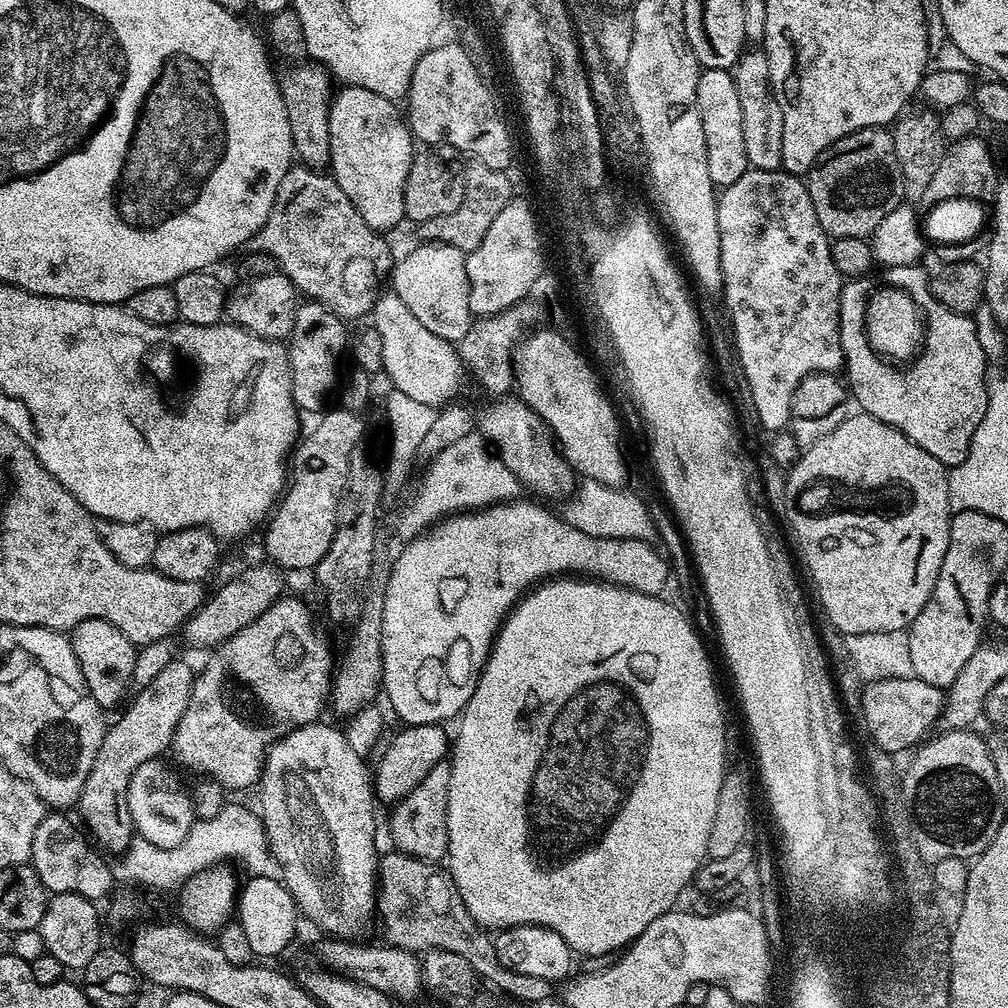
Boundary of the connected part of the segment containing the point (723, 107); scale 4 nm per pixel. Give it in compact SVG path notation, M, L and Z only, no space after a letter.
M706 68L698 78L698 114L702 118L702 134L706 134L706 170L710 170L710 182L717 189L724 189L749 170L746 158L746 141L742 135L742 105L738 103L738 86L734 86L732 72L726 68Z

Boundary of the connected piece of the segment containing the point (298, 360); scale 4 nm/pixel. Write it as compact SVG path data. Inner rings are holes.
M304 302L297 307L292 335L286 341L288 372L292 376L292 397L297 409L316 408L328 395L333 395L338 384L336 371L340 355L345 355L350 344L350 328L338 314L315 302Z

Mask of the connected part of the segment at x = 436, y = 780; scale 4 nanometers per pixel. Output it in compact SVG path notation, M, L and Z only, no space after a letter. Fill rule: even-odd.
M445 762L434 766L426 778L406 798L391 809L392 812L392 840L399 851L415 859L440 862L448 855L448 799L450 798L451 763Z

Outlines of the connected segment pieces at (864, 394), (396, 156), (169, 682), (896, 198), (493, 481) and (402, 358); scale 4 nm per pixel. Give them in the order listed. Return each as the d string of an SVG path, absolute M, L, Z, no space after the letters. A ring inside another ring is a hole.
M894 266L883 274L883 283L894 288L905 289L912 296L913 302L923 313L924 340L918 355L907 365L905 372L899 372L895 363L889 362L872 348L867 338L868 297L874 291L874 284L868 278L848 278L843 281L840 290L840 341L844 355L843 371L848 372L846 383L851 399L857 400L859 411L868 412L874 418L894 426L910 442L922 446L926 454L934 454L938 462L942 462L949 469L959 466L968 457L968 447L974 438L974 430L978 430L978 422L986 414L988 405L988 376L989 357L982 350L982 342L978 342L978 330L975 319L971 315L955 313L946 306L942 306L932 296L929 273L923 272L923 267Z
M349 86L341 87L333 95L330 108L330 175L342 186L342 194L354 202L354 210L362 214L362 222L381 234L388 234L399 220L405 219L404 191L414 155L412 129L401 109L399 112L396 108L393 101L372 90Z
M183 658L172 660L170 666L161 670L158 678L150 682L150 686L139 689L136 697L131 697L132 705L113 724L111 721L105 731L102 746L98 746L94 766L90 766L90 774L82 786L78 801L79 819L82 824L84 819L83 827L101 849L109 848L120 854L131 845L134 829L127 808L127 787L130 786L131 776L142 766L142 762L163 757L163 752L169 751L174 730L190 702L193 679L194 668Z
M887 127L863 128L857 132L846 134L838 142L834 142L814 162L814 166L806 174L806 183L810 202L814 202L814 214L818 214L818 222L822 230L832 240L846 238L868 238L872 231L904 200L903 172L898 158L895 156L892 132Z
M480 434L458 438L454 446L446 446L442 454L431 457L427 464L428 469L421 474L412 497L408 501L407 499L403 501L404 509L401 510L400 516L398 515L399 532L405 538L420 535L445 516L454 516L457 512L474 512L481 508L493 508L496 504L506 504L517 499L522 492L522 485L510 470L510 466L506 466L506 462L502 462L500 457L494 454L488 441Z
M385 291L376 299L370 313L370 324L382 338L379 363L384 364L384 372L392 379L393 389L415 401L435 406L443 406L459 397L456 395L466 381L466 369L460 361L457 345L426 330L395 292Z

